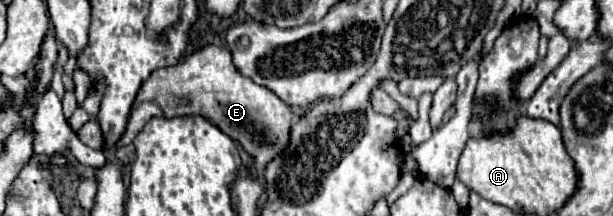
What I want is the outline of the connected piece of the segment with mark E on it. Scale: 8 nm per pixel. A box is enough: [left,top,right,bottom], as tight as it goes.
[119,46,293,188]

